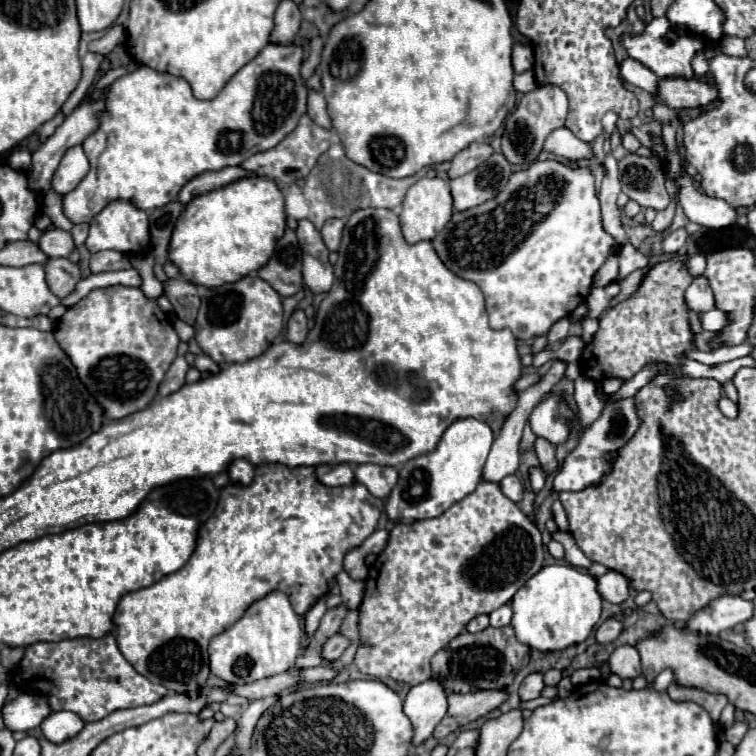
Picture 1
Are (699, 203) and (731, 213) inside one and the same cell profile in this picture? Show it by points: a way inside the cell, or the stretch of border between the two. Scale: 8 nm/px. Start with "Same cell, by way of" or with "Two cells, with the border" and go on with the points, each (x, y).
Same cell, by way of (715, 218)

